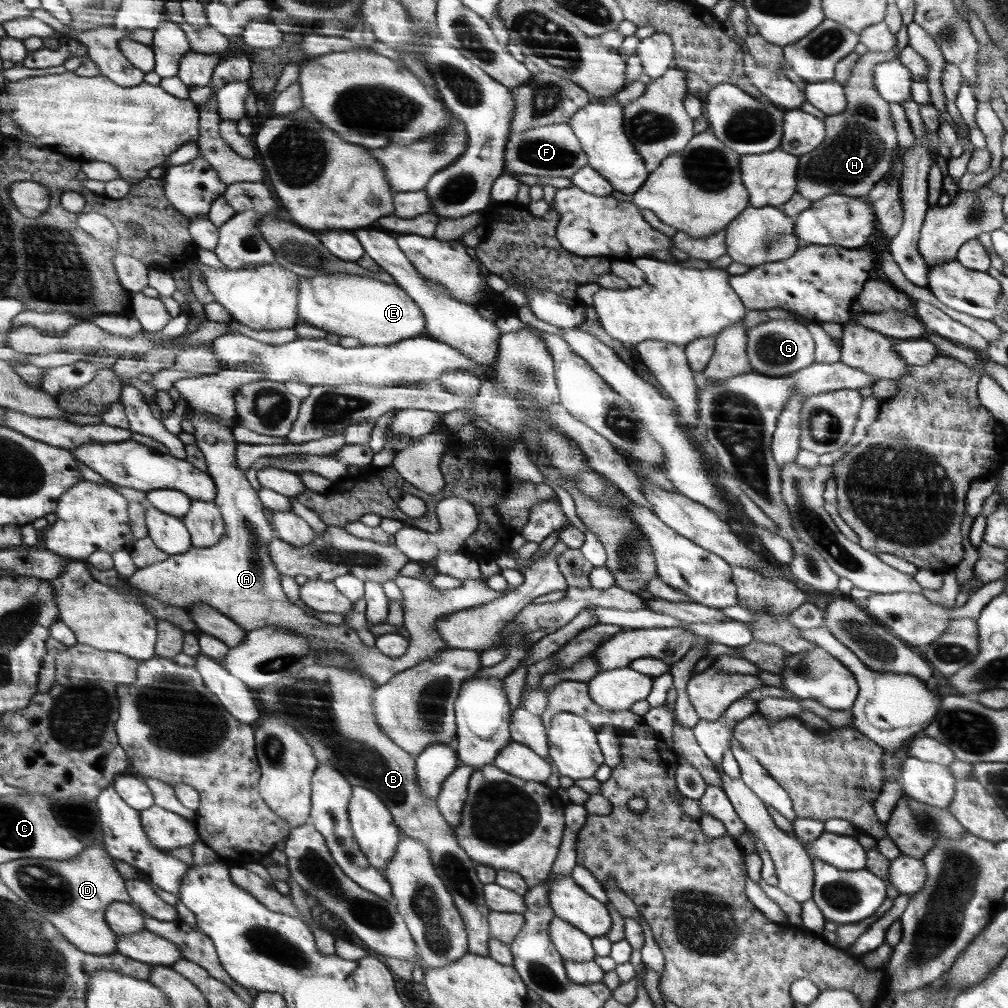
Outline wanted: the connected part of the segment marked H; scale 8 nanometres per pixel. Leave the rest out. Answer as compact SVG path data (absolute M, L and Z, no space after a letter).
M896 46L886 52L868 51L860 55L845 84L848 86L848 110L827 116L827 139L819 149L799 158L797 192L800 196L811 201L830 194L865 198L886 177L896 153L898 135L891 119L891 105L876 90L874 72L876 65L896 58Z

